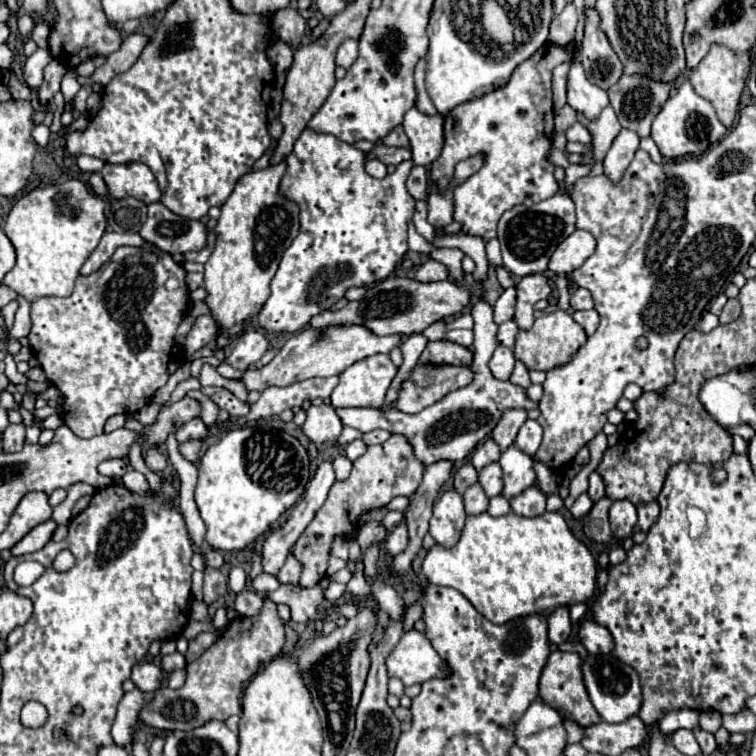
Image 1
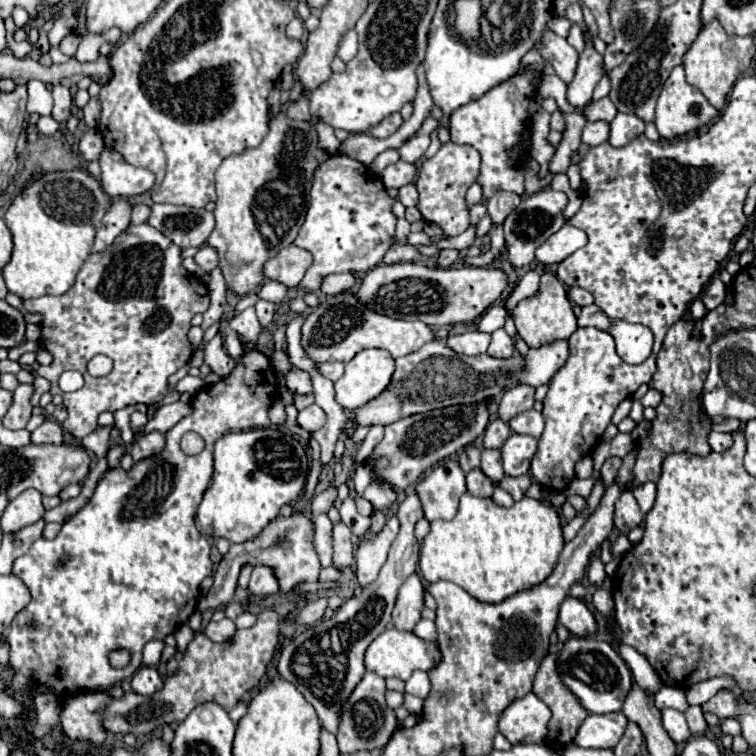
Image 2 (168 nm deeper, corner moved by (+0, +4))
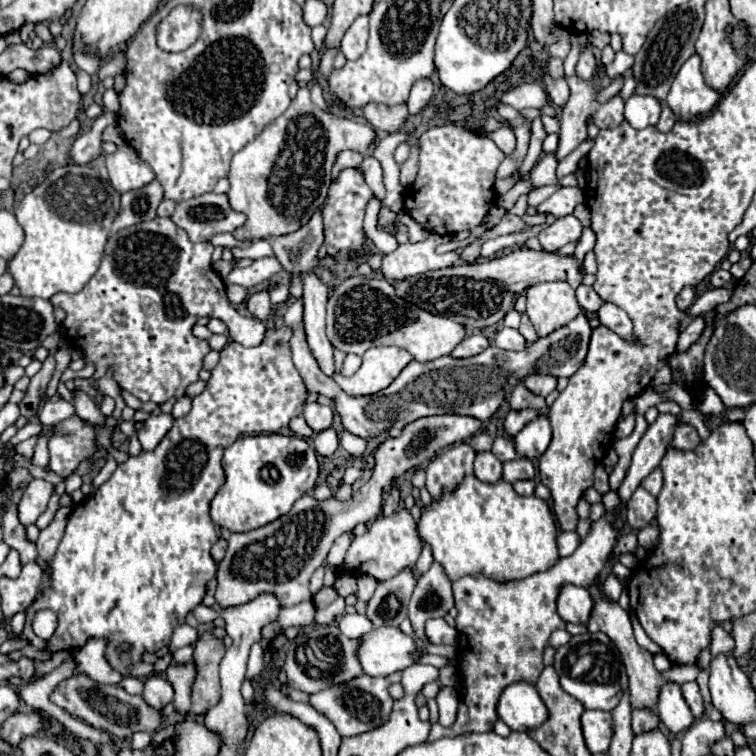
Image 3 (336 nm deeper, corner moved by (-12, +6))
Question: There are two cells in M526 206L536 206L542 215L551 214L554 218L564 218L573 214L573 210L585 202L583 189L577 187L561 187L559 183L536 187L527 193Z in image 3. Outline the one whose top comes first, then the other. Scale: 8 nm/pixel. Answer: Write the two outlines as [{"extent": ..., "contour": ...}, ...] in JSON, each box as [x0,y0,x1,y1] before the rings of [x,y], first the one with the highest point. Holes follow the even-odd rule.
[{"extent":[526,183,561,206],"contour":[[[559,183],[554,185],[546,185],[541,187],[536,187],[535,189],[531,190],[528,195],[528,199],[526,202],[526,206],[528,205],[540,205],[544,200],[547,200],[549,196],[552,196],[554,192],[557,192],[560,189],[561,185]]]},{"extent":[535,186,585,219],"contour":[[[579,186],[560,187],[547,200],[535,206],[542,215],[551,214],[554,218],[559,219],[573,214],[573,210],[582,202],[585,202],[585,193]]]}]

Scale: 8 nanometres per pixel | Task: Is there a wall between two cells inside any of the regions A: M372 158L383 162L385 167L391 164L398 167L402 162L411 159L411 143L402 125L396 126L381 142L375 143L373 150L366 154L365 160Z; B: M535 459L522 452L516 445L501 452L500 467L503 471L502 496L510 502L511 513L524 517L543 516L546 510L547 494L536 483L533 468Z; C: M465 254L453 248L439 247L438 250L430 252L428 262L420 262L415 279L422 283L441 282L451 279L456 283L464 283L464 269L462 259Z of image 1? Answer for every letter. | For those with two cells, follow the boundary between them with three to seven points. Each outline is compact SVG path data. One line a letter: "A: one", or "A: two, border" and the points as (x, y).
A: two, border (380, 142), (385, 145), (410, 149)
B: two, border (534, 485), (526, 487), (509, 500)
C: two, border (428, 258), (439, 261), (445, 267), (450, 277)

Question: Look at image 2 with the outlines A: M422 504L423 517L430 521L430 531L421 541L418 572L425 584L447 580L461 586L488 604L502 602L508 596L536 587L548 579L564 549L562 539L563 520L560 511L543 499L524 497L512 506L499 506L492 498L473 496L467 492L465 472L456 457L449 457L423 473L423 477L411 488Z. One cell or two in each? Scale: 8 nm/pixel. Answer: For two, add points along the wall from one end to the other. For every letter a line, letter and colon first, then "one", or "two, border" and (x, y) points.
A: two, border (466, 490), (459, 498), (457, 510), (450, 519), (433, 519), (430, 522)

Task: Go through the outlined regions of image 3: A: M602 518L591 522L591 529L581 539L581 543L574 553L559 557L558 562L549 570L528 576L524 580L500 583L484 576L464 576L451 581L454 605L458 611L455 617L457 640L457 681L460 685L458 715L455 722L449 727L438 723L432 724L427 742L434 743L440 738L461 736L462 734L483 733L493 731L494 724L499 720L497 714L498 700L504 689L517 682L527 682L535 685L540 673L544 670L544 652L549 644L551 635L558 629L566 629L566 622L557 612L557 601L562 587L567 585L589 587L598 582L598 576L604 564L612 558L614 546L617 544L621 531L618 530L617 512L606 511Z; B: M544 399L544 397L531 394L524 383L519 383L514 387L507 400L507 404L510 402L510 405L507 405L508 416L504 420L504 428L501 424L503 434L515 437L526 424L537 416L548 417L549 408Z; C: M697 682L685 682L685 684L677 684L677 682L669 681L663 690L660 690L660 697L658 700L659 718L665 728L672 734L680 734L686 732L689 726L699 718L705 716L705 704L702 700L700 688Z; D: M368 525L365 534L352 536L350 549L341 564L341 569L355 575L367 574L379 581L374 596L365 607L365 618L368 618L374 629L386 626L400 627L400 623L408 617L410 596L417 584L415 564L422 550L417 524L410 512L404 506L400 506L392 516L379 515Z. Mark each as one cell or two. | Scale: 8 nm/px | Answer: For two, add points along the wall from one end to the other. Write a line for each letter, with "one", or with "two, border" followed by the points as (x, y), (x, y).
A: one
B: two, border (508, 408), (516, 410), (533, 408), (539, 414)
C: two, border (681, 686), (681, 693), (695, 719)
D: two, border (414, 565), (405, 566), (394, 577), (379, 581)

